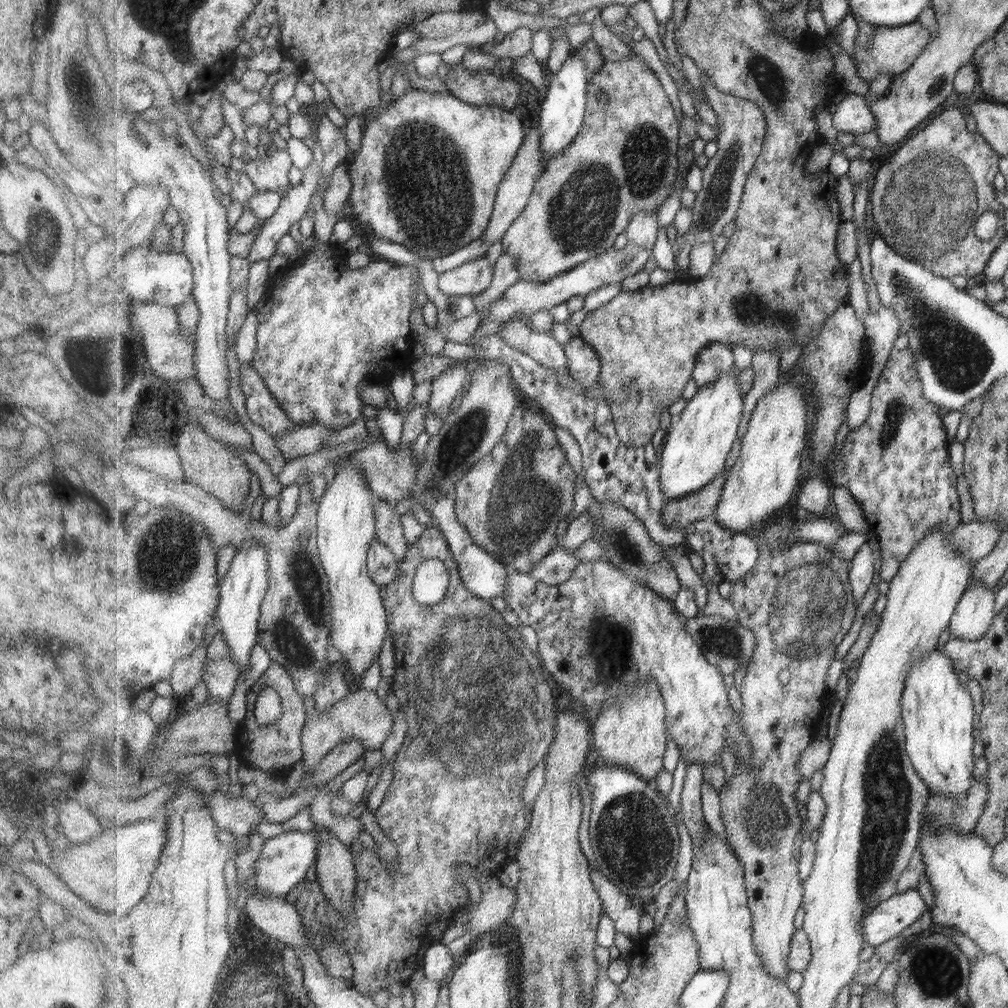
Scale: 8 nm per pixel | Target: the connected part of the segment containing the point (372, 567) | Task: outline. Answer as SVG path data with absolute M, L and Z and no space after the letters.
M377 539L368 554L368 571L378 585L387 586L399 575L400 560L386 544Z

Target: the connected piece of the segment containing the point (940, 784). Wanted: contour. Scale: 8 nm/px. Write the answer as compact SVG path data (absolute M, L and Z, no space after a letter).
M938 647L935 652L929 652L921 660L915 660L915 666L909 672L908 679L905 682L905 690L901 704L903 707L903 720L907 735L907 752L920 773L921 778L931 790L932 794L941 794L941 796L955 796L955 798L965 798L977 778L973 777L973 768L975 768L975 754L973 746L976 745L978 738L977 720L978 715L973 710L973 698L967 690L964 683L959 682L958 669L949 658L947 652L943 652Z

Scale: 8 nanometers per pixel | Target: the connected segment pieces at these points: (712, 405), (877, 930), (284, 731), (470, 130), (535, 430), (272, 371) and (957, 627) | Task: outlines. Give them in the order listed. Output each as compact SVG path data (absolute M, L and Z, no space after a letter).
M739 370L735 373L725 373L718 380L697 388L697 394L691 399L678 423L666 431L663 440L663 450L659 465L660 484L667 499L683 498L709 487L723 472L729 458L729 452L740 438L740 428L744 419L744 396L740 390Z
M917 890L883 900L861 919L866 942L876 948L901 936L925 911L930 908Z
M273 661L273 664L259 679L261 690L275 688L283 698L283 715L275 724L261 725L255 718L255 713L247 714L247 720L237 728L235 733L236 745L233 752L234 762L241 762L247 767L259 768L267 773L291 770L295 762L304 759L303 729L307 725L307 710L303 706L303 698L295 687L295 679L285 666Z
M413 87L405 96L383 106L369 120L366 121L365 130L361 138L361 148L349 162L349 173L353 179L353 192L349 196L351 208L353 210L352 220L356 233L363 233L358 228L367 228L373 232L377 238L397 242L404 245L409 251L416 253L423 259L436 259L452 255L464 246L479 240L485 234L485 229L491 222L493 211L496 206L496 196L500 184L505 178L505 174L512 167L513 160L517 159L521 146L525 142L525 130L521 120L508 109L501 108L500 105L474 105L468 101L461 100L460 97L449 91L427 92Z
M522 400L521 405L508 423L508 430L492 454L474 464L469 473L457 484L454 493L456 513L461 524L468 528L478 545L493 553L497 560L505 563L511 570L529 573L541 559L557 547L557 526L561 520L570 520L569 512L575 506L575 472L569 464L553 426L539 410Z
M333 250L331 256L319 256L317 253L307 253L303 259L299 259L297 265L288 264L277 272L277 278L281 278L281 283L271 281L270 299L272 300L272 308L270 317L259 324L257 327L257 348L255 350L252 365L261 374L267 388L272 392L272 396L277 403L287 412L287 415L296 423L297 426L335 426L335 428L343 428L353 425L358 419L361 419L365 412L365 402L361 398L361 384L365 381L390 381L400 373L407 369L412 369L412 365L416 362L414 348L416 346L416 338L413 337L411 330L411 310L413 310L413 300L411 300L411 288L422 288L420 279L418 278L417 266L397 265L389 260L369 262L367 266L361 268L349 268L349 260L341 260L341 252Z
M981 582L971 583L950 624L951 637L963 640L979 640L991 629L996 618L995 594Z

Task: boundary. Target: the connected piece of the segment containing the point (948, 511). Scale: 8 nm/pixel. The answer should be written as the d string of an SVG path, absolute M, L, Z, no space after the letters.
M901 333L897 337L897 341L894 345L893 353L890 356L887 367L882 373L879 383L875 386L872 395L872 416L869 418L869 421L861 426L861 428L853 428L850 430L843 442L843 446L838 450L837 454L834 454L834 457L831 458L829 473L831 478L831 483L833 487L840 488L845 486L849 488L849 491L859 504L863 507L867 521L872 526L872 531L882 548L882 561L881 567L879 569L880 577L887 582L890 582L895 578L895 575L900 571L902 564L905 560L908 559L908 556L919 546L921 540L925 536L929 536L935 532L935 528L945 528L945 532L951 532L955 530L962 522L962 506L961 506L961 496L958 492L958 480L955 480L953 476L953 468L949 464L949 446L951 440L947 436L945 431L945 426L943 425L943 420L941 419L941 414L939 414L939 407L937 404L933 404L932 401L929 401L927 397L924 396L924 385L921 383L921 380L916 372L916 358L913 356L913 352L909 349L909 336L907 334Z

